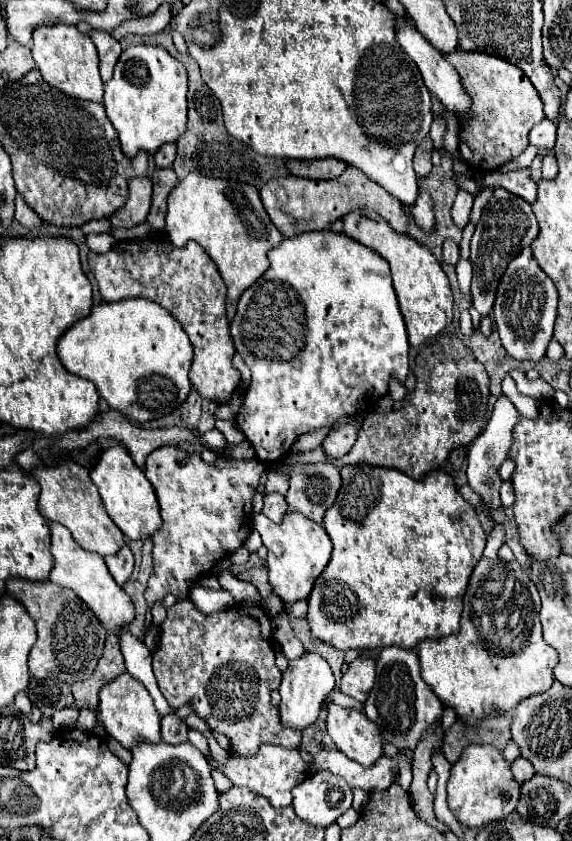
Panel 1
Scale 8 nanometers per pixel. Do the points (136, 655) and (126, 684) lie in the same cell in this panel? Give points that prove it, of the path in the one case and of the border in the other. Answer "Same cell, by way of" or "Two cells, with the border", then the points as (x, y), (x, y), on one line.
Two cells, with the border (126, 672), (143, 683), (147, 691), (149, 691), (149, 695), (153, 698), (156, 710), (162, 716)

